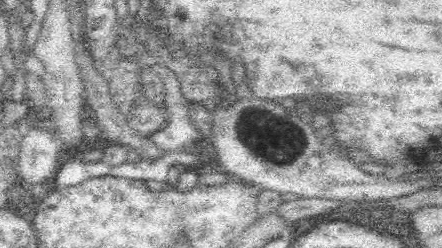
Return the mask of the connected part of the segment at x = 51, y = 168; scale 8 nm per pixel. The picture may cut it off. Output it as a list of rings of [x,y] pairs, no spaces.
[[[29,129],[20,147],[20,181],[26,186],[51,182],[63,160],[62,146],[57,143],[57,136],[53,131]]]

